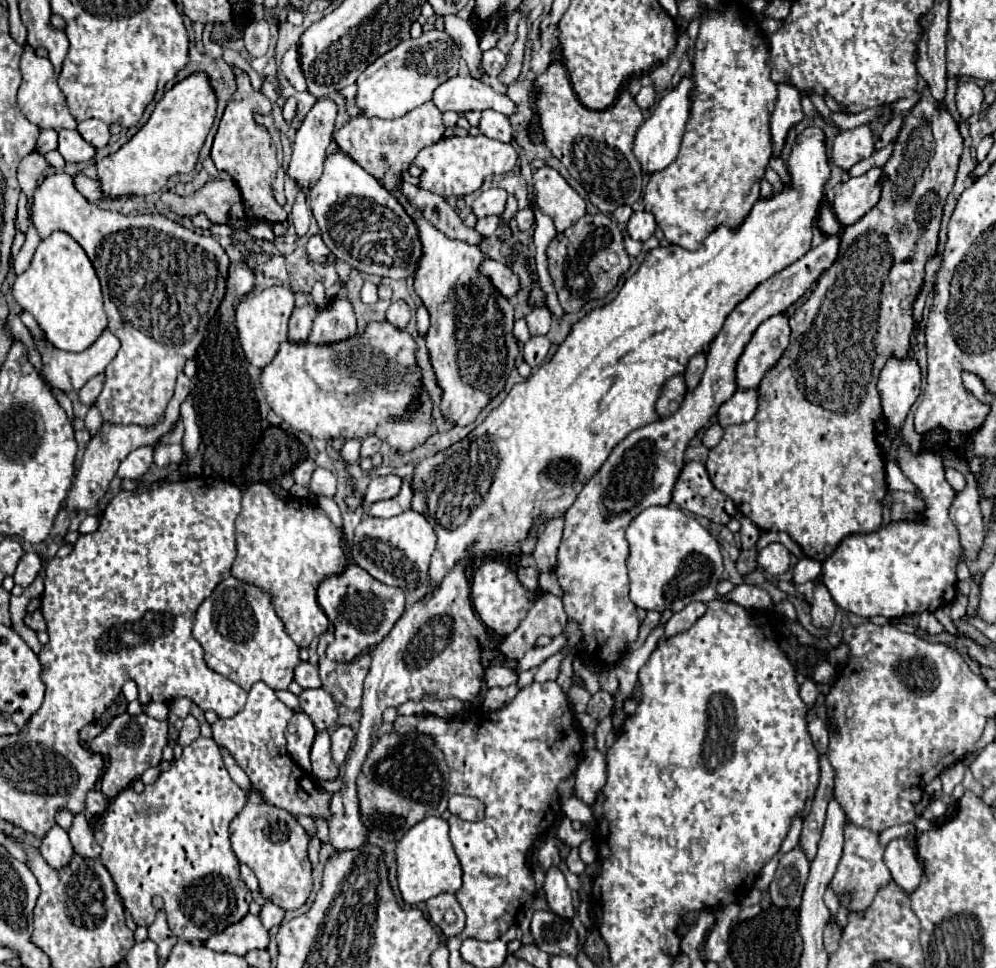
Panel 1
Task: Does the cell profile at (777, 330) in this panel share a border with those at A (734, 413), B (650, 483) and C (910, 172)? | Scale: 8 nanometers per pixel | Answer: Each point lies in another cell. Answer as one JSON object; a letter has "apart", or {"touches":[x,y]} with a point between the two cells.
{"A":{"touches":[747,388]},"B":{"touches":[748,341]},"C":{"touches":[782,351]}}

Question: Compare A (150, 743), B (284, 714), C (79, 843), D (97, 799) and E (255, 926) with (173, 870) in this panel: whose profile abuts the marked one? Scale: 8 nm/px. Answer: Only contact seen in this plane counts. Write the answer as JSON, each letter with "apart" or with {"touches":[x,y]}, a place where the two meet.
{"A":{"touches":[121,792]},"B":{"touches":[215,742]},"C":{"touches":[97,843]},"D":{"touches":[107,808]},"E":{"touches":[226,927]}}

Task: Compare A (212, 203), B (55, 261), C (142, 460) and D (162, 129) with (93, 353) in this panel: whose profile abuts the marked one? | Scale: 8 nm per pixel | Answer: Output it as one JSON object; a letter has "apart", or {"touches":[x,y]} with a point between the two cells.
{"A":"apart","B":{"touches":[53,344]},"C":"apart","D":"apart"}

